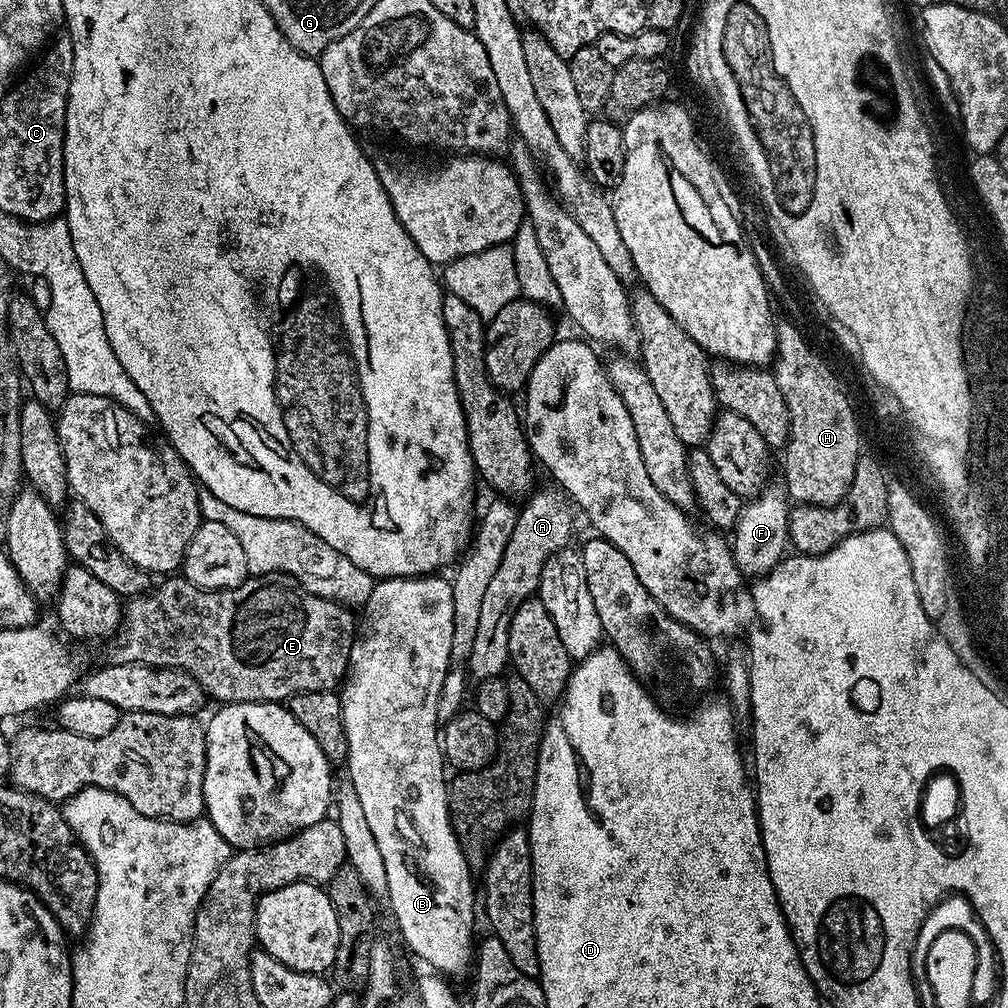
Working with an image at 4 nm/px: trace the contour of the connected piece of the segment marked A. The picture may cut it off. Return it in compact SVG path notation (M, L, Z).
M555 487L552 488L544 488L541 492L533 491L523 501L524 508L522 504L517 511L514 534L510 534L510 542L506 542L502 562L498 562L498 571L486 586L486 595L482 598L482 611L478 617L478 634L474 634L472 649L466 661L467 671L473 681L499 677L500 671L509 667L510 618L514 618L514 610L518 610L523 600L531 600L537 595L546 558L550 558L550 554L558 550L569 547L573 509L567 495Z

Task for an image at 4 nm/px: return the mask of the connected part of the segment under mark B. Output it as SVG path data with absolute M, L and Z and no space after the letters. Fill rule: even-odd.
M433 574L431 576L399 576L398 578L390 578L389 580L377 579L372 586L372 593L370 598L362 605L362 612L364 612L364 620L359 621L358 624L358 638L352 643L350 650L350 658L348 659L348 671L342 681L342 687L339 689L338 695L340 697L340 704L342 706L342 718L344 719L344 729L346 730L346 740L348 742L348 758L346 761L346 775L354 782L354 790L358 790L358 798L362 801L362 806L366 813L366 818L370 825L370 831L374 834L374 839L378 842L378 850L382 850L382 862L386 862L386 880L388 882L388 890L386 893L387 900L392 902L392 910L396 918L396 924L400 927L400 934L408 943L408 948L420 960L425 960L429 969L435 970L437 973L443 974L445 977L453 978L452 976L460 976L464 971L469 971L470 965L474 960L474 940L472 944L472 927L476 924L476 912L478 908L478 888L472 885L473 869L468 863L468 859L464 856L464 851L460 845L460 840L456 836L456 831L452 828L452 817L448 815L448 785L449 781L444 780L444 768L446 769L446 761L442 751L442 740L438 735L438 698L442 690L442 682L446 678L448 669L453 663L452 659L452 643L454 642L454 626L456 625L456 611L454 610L454 602L457 598L457 593L454 588L451 588L446 581L443 580L443 575Z

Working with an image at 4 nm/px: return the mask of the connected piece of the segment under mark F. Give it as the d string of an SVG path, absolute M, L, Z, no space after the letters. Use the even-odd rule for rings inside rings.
M765 487L759 493L759 495L761 494L760 497L757 495L743 505L734 529L736 537L731 537L730 540L732 556L736 559L736 566L748 578L767 576L773 568L780 564L790 548L788 543L789 497L779 487L777 487L778 489L767 488Z

